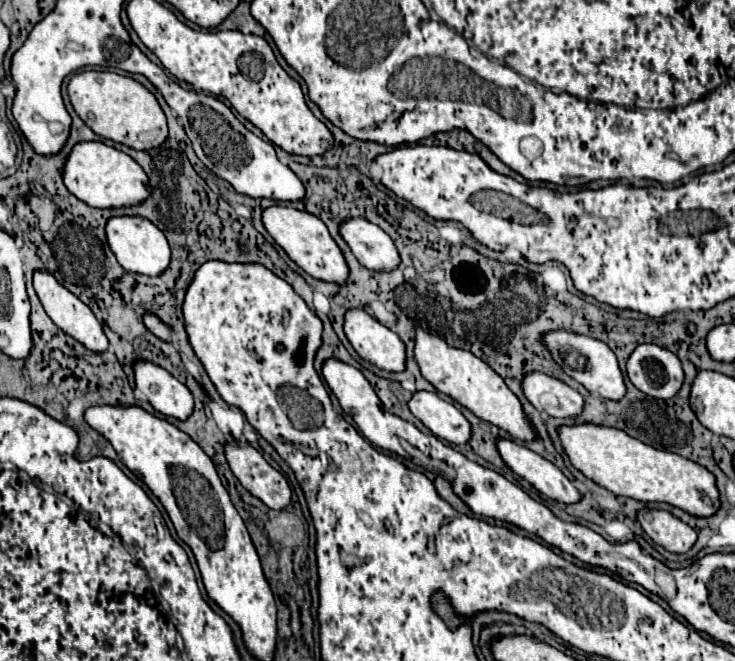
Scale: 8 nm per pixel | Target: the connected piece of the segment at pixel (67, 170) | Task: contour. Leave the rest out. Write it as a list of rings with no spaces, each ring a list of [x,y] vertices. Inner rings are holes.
[[[78,142],[70,150],[64,168],[62,168],[64,186],[82,202],[94,208],[114,208],[114,206],[132,206],[148,198],[148,176],[122,150],[106,146],[104,142]]]

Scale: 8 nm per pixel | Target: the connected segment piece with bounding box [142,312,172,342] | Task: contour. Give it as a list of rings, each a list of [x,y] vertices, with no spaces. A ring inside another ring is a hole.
[[[144,312],[144,318],[142,318],[142,322],[144,322],[144,326],[156,336],[156,338],[160,338],[160,340],[164,340],[164,342],[170,342],[172,340],[172,328],[168,326],[168,324],[164,324],[154,312]]]

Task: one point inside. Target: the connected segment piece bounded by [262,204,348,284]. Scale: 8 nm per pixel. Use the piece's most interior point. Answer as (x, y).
(305, 238)

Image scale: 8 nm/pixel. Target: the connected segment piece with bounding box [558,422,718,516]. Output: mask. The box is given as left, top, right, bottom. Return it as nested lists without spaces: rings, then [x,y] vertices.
[[[572,424],[558,428],[560,444],[570,464],[586,478],[604,486],[616,496],[636,498],[640,502],[666,502],[686,510],[692,516],[712,516],[718,508],[718,490],[714,474],[682,456],[656,450],[618,428],[598,424]]]

